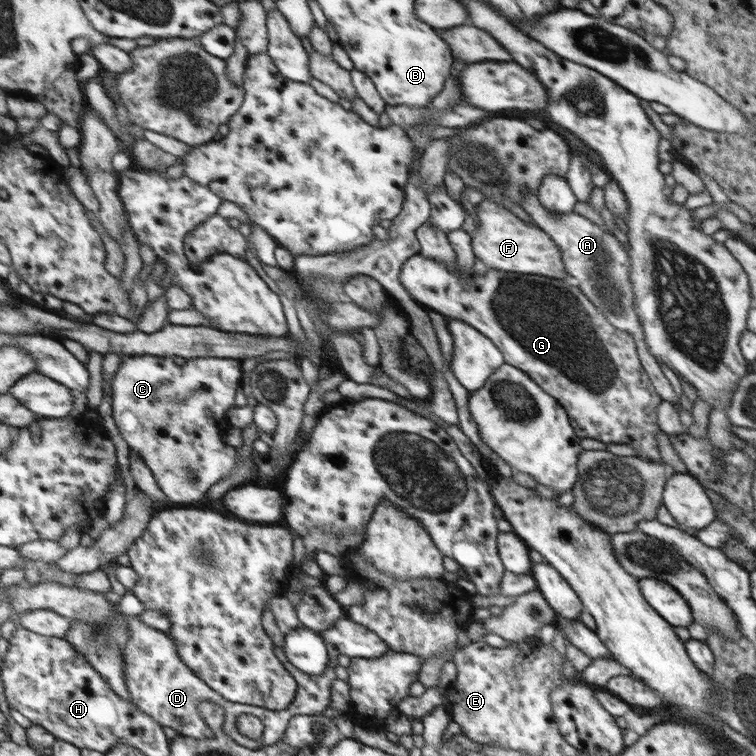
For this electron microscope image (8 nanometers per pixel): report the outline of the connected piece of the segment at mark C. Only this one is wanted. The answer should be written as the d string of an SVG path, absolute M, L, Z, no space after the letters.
M126 355L124 356L124 363L118 375L115 378L114 384L114 408L115 419L118 423L118 428L124 436L124 440L130 445L130 452L134 455L140 455L146 465L148 465L154 472L158 479L162 490L170 497L174 504L184 502L184 504L194 504L200 502L204 498L208 498L210 492L218 486L218 484L231 476L237 470L238 459L240 459L240 452L234 446L226 444L226 420L221 420L221 415L227 412L232 407L236 407L236 394L238 388L243 386L244 370L242 368L242 361L239 359L217 358L209 357L208 359L190 359L182 366L176 364L172 357L152 356L152 355Z

